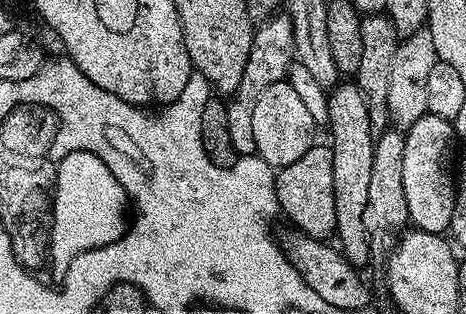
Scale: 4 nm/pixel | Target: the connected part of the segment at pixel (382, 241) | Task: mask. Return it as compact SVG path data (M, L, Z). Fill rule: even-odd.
M388 128L375 140L373 169L369 179L369 204L365 204L365 228L372 251L390 252L409 222L409 204L405 204L405 134L402 130Z

